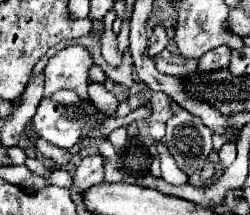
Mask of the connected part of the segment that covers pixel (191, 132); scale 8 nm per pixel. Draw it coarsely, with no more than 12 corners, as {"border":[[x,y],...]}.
{"border":[[174,102],[166,148],[190,176],[208,162],[212,130]]}

